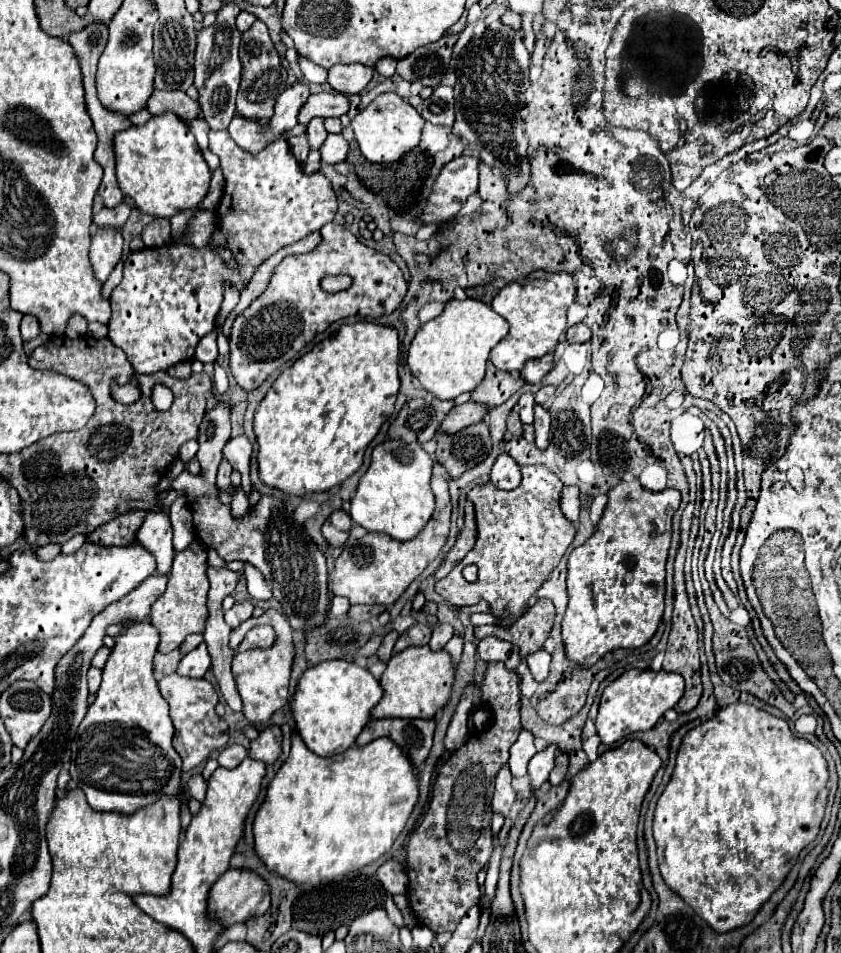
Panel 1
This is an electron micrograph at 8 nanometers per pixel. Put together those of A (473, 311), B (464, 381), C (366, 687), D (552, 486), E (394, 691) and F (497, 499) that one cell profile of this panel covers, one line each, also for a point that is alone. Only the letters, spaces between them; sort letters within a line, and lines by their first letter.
A B
C
D F
E

